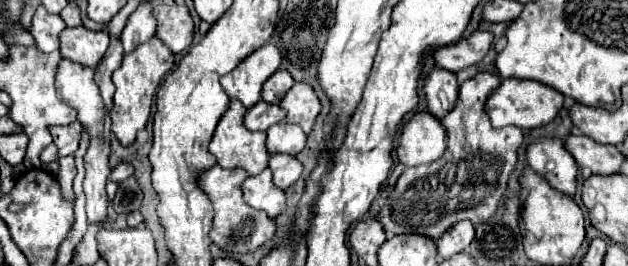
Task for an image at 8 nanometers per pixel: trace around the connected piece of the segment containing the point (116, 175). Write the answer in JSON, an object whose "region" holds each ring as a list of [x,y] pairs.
{"region":[[[121,163],[118,164],[111,172],[111,179],[116,182],[122,182],[125,179],[132,176],[134,173],[134,168],[127,164],[127,163]]]}

